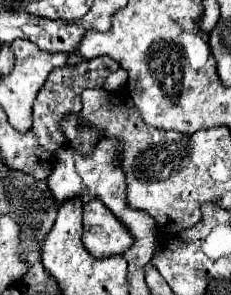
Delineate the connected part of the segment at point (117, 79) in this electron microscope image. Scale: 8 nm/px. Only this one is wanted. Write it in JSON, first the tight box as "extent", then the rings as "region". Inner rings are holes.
{"extent":[104,69,126,91],"region":[[[118,69],[114,75],[110,75],[110,77],[104,81],[104,89],[106,89],[106,91],[116,91],[116,89],[120,89],[124,83],[126,83],[126,71],[124,71],[124,69]]]}

